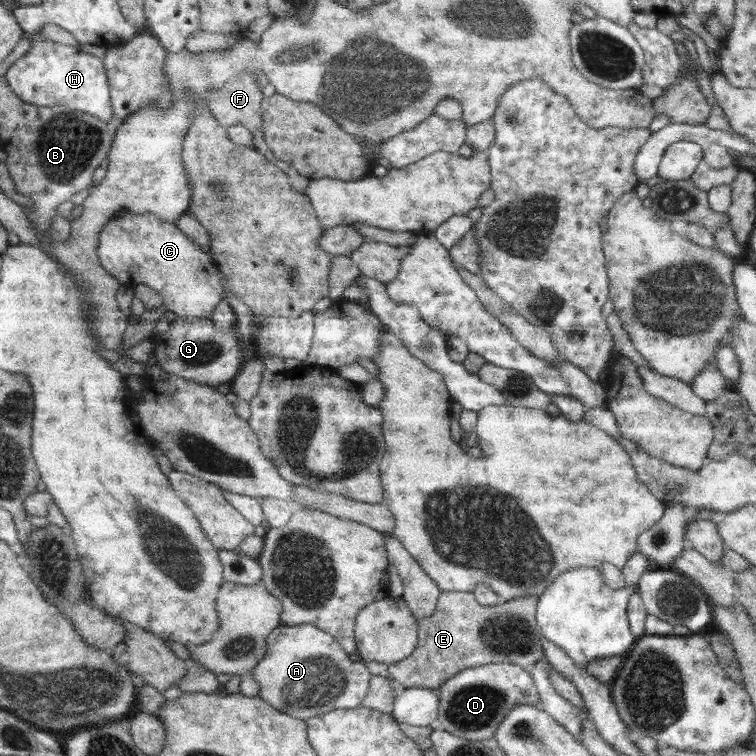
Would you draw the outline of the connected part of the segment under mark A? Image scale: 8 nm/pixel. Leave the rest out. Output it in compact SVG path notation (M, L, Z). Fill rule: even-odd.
M302 623L296 626L278 625L266 640L266 653L254 667L254 680L260 686L259 697L283 714L306 721L307 719L331 712L335 709L360 707L368 694L370 670L357 656L348 655L336 639L317 626Z

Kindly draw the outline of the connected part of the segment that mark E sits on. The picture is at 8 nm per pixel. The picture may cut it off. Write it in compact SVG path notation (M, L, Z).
M442 591L434 613L428 618L416 619L417 644L412 654L389 666L389 673L399 689L426 687L436 690L444 681L458 672L486 663L514 663L530 671L544 658L542 632L536 621L539 596L524 596L501 602L495 606L481 606L471 592Z

